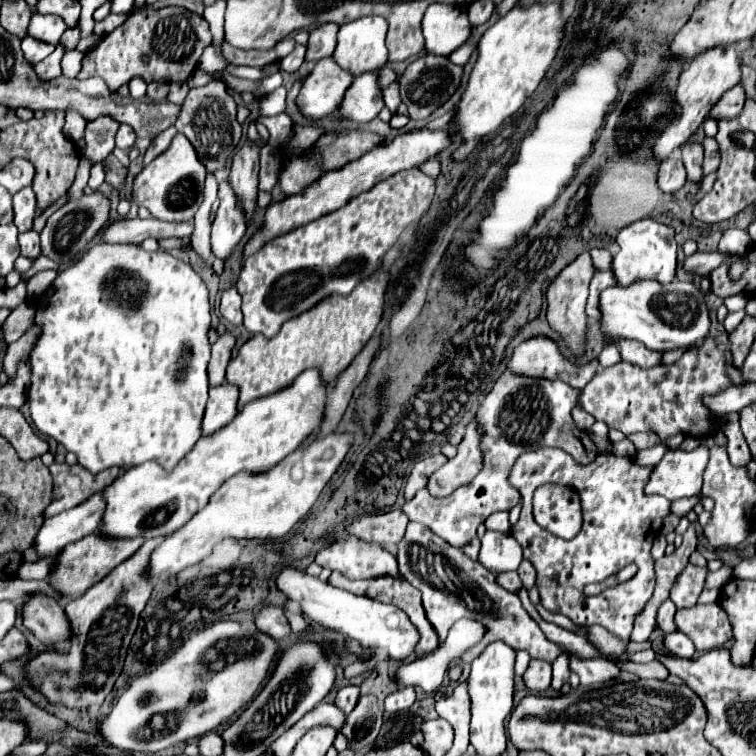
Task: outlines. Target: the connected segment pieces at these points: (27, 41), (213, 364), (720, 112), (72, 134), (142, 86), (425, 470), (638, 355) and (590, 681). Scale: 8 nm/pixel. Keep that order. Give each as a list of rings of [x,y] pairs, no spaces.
[[[27,35],[21,43],[21,49],[23,49],[27,61],[31,61],[35,65],[37,61],[43,61],[47,55],[51,55],[55,51],[55,45],[47,45],[45,41],[39,41],[39,39],[33,39]]]
[[[225,333],[219,337],[219,341],[215,345],[211,345],[211,361],[209,361],[209,385],[223,385],[225,383],[225,369],[229,365],[231,359],[231,349],[235,347],[235,339]]]
[[[735,85],[733,89],[729,89],[721,99],[719,103],[711,109],[711,117],[713,119],[731,119],[731,117],[737,117],[743,109],[743,103],[745,103],[745,91],[741,85]]]
[[[67,109],[65,111],[65,135],[75,143],[79,141],[79,137],[83,135],[85,131],[85,125],[87,125],[87,119],[75,111],[75,109]]]
[[[133,77],[131,81],[129,81],[129,95],[133,97],[133,99],[143,99],[145,97],[145,89],[147,89],[147,83],[141,79],[141,77]]]
[[[437,453],[437,455],[431,455],[431,457],[419,461],[419,463],[413,467],[413,471],[411,471],[409,479],[407,479],[405,499],[409,501],[419,489],[423,489],[423,487],[427,485],[427,477],[429,477],[431,473],[435,473],[443,463],[447,463],[447,457],[445,457],[443,453]]]
[[[619,341],[619,349],[621,349],[623,361],[629,361],[641,367],[653,367],[661,359],[661,353],[653,353],[645,345],[639,345],[639,341]]]
[[[571,657],[571,671],[579,673],[583,687],[595,685],[595,683],[607,683],[607,681],[613,681],[621,675],[621,669],[607,659],[581,661],[577,657]]]

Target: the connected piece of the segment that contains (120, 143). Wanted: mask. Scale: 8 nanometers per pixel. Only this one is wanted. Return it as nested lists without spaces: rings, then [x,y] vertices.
[[[121,125],[119,127],[119,131],[117,131],[117,147],[119,149],[131,149],[135,139],[137,139],[137,135],[131,129],[131,125]]]

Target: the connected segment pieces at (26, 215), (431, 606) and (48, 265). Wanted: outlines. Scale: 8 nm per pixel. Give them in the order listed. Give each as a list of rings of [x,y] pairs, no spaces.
[[[23,187],[13,195],[13,211],[15,211],[15,225],[19,231],[29,231],[35,219],[35,193],[31,187]]]
[[[409,523],[407,533],[399,543],[397,561],[401,577],[421,591],[427,619],[439,633],[439,641],[447,637],[453,623],[461,617],[479,619],[487,625],[493,637],[487,637],[479,645],[469,649],[461,657],[463,661],[471,663],[485,649],[485,645],[495,639],[503,639],[515,651],[527,649],[533,659],[545,659],[549,663],[553,663],[555,657],[563,651],[561,645],[555,645],[545,637],[537,621],[523,609],[517,593],[507,593],[507,589],[499,589],[499,585],[495,585],[497,577],[489,569],[483,569],[479,561],[469,559],[461,549],[447,545],[447,541],[443,541],[441,537],[435,537],[435,533],[431,533],[431,529],[427,529],[425,525]]]
[[[40,255],[34,261],[32,267],[21,275],[21,279],[25,279],[25,281],[28,281],[36,273],[38,273],[42,270],[46,270],[46,269],[53,269],[55,271],[58,271],[59,266],[60,266],[59,263],[51,260],[50,258],[48,258],[44,255]]]

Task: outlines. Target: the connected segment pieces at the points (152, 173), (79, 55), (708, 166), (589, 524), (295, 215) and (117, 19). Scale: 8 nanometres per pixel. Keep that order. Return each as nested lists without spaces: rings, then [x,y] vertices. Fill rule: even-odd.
[[[177,133],[171,147],[157,159],[147,163],[133,181],[133,203],[147,207],[161,221],[191,221],[203,203],[203,183],[207,177],[205,165],[199,161],[195,147],[187,137]]]
[[[73,49],[73,51],[69,51],[69,53],[65,53],[65,57],[63,57],[63,75],[65,77],[75,77],[77,75],[77,71],[81,69],[81,59],[83,59],[83,51],[77,51],[77,49]]]
[[[707,137],[703,141],[705,147],[705,161],[703,161],[703,175],[709,175],[711,171],[715,171],[719,167],[719,145],[715,139]]]
[[[553,447],[529,451],[517,459],[511,471],[511,483],[521,493],[523,511],[519,521],[511,527],[511,535],[523,547],[523,557],[537,569],[537,589],[541,595],[541,605],[547,611],[567,615],[577,625],[601,625],[609,633],[615,633],[619,639],[629,641],[635,615],[645,607],[655,587],[651,545],[657,529],[663,527],[665,517],[671,513],[671,501],[645,493],[651,469],[653,465],[645,467],[635,463],[633,457],[617,457],[613,453],[599,455],[591,465],[581,465],[563,449]],[[547,482],[567,483],[581,495],[585,525],[571,541],[551,535],[533,519],[533,491]],[[629,563],[639,567],[633,579],[615,585],[595,597],[587,597],[583,593],[585,585],[603,581]]]
[[[419,129],[419,131],[411,131],[405,135],[395,137],[391,143],[387,145],[379,145],[375,147],[371,153],[365,153],[363,157],[359,157],[357,161],[347,163],[341,169],[335,171],[327,171],[323,173],[317,181],[313,181],[311,185],[307,185],[303,189],[303,193],[299,195],[291,195],[279,203],[271,203],[265,211],[265,221],[263,225],[253,233],[253,237],[247,241],[247,245],[243,247],[243,257],[251,257],[255,255],[255,251],[259,251],[269,239],[275,239],[279,235],[289,233],[295,227],[301,227],[309,221],[315,221],[319,217],[323,217],[325,213],[331,213],[339,207],[343,207],[349,199],[357,197],[359,193],[371,189],[375,183],[387,179],[389,175],[403,171],[403,169],[411,169],[417,167],[419,163],[435,157],[439,151],[443,151],[449,145],[449,133],[447,131],[431,131],[431,129]]]
[[[110,13],[105,19],[100,22],[96,22],[94,26],[94,33],[98,36],[106,35],[115,28],[121,26],[129,16],[128,13],[113,14]]]

